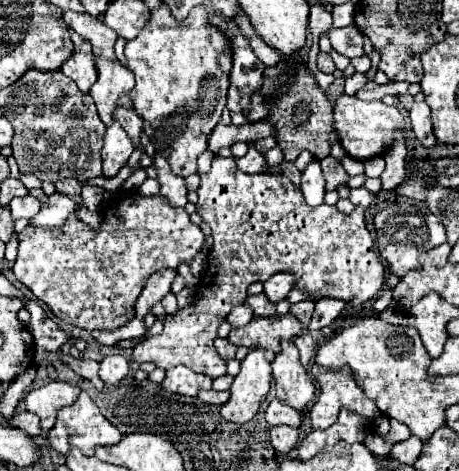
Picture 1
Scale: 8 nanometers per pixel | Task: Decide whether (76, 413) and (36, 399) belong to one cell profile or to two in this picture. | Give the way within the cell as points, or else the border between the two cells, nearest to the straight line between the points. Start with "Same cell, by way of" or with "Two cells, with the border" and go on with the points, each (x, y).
Two cells, with the border (45, 439), (49, 430), (55, 425), (59, 410), (75, 402), (82, 391)

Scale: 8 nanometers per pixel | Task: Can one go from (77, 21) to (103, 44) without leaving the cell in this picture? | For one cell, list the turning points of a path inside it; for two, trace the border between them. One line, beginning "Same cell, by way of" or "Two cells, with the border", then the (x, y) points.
Same cell, by way of (89, 30)

